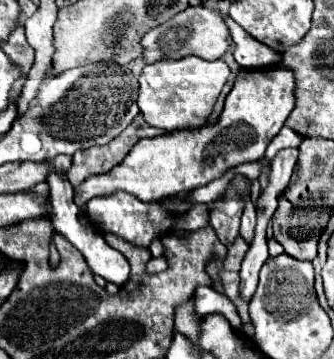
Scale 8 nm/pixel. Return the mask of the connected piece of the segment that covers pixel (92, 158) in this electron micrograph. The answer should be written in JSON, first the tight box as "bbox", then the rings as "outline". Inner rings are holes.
{"bbox":[66,115,164,187],"outline":[[[138,115],[130,123],[130,127],[126,127],[126,131],[122,131],[122,135],[118,135],[118,139],[114,139],[114,143],[106,143],[102,147],[88,147],[86,151],[76,151],[74,163],[66,171],[66,177],[74,187],[78,187],[92,175],[108,173],[114,165],[118,165],[128,155],[128,151],[132,149],[132,145],[136,141],[140,141],[144,137],[156,137],[162,133],[164,133],[162,129],[148,127],[144,123],[142,115]]]}

